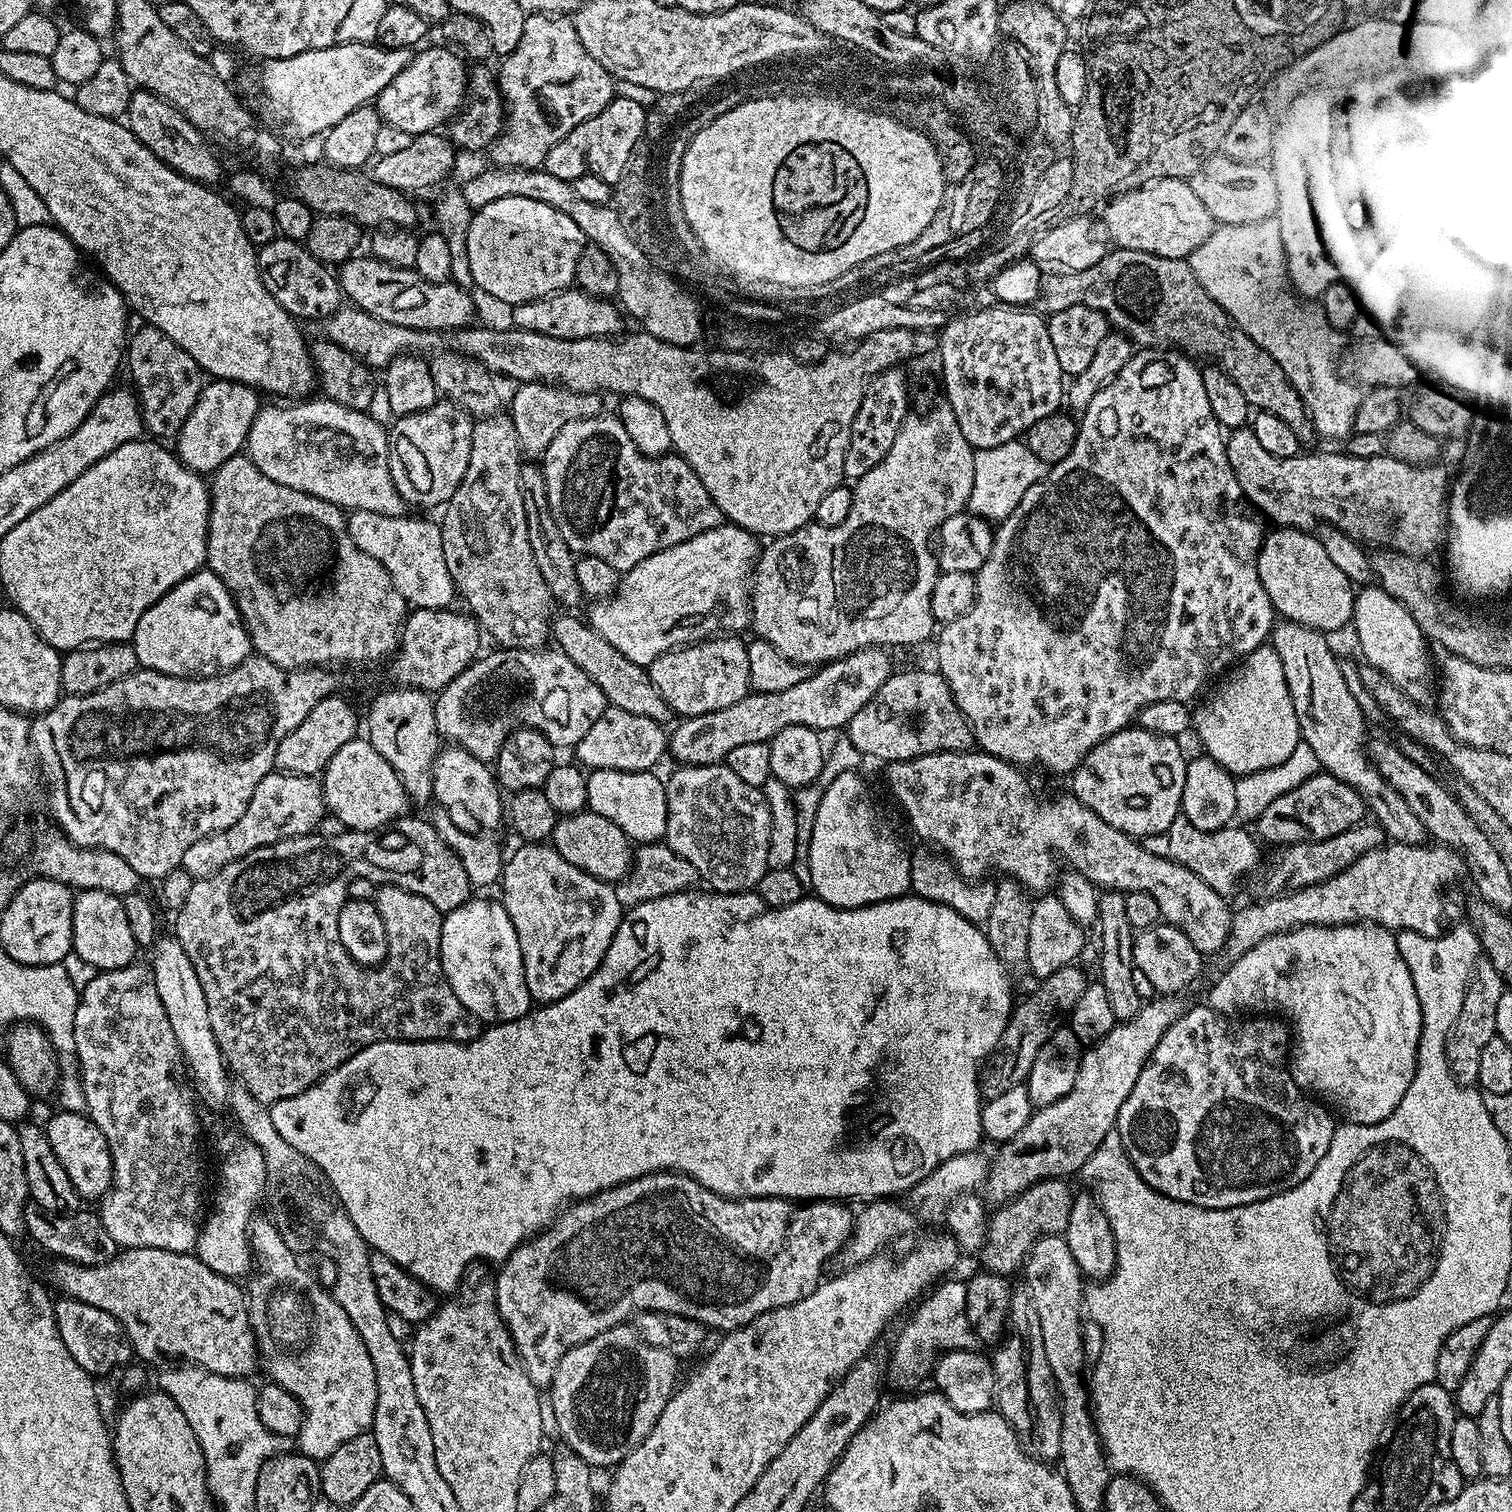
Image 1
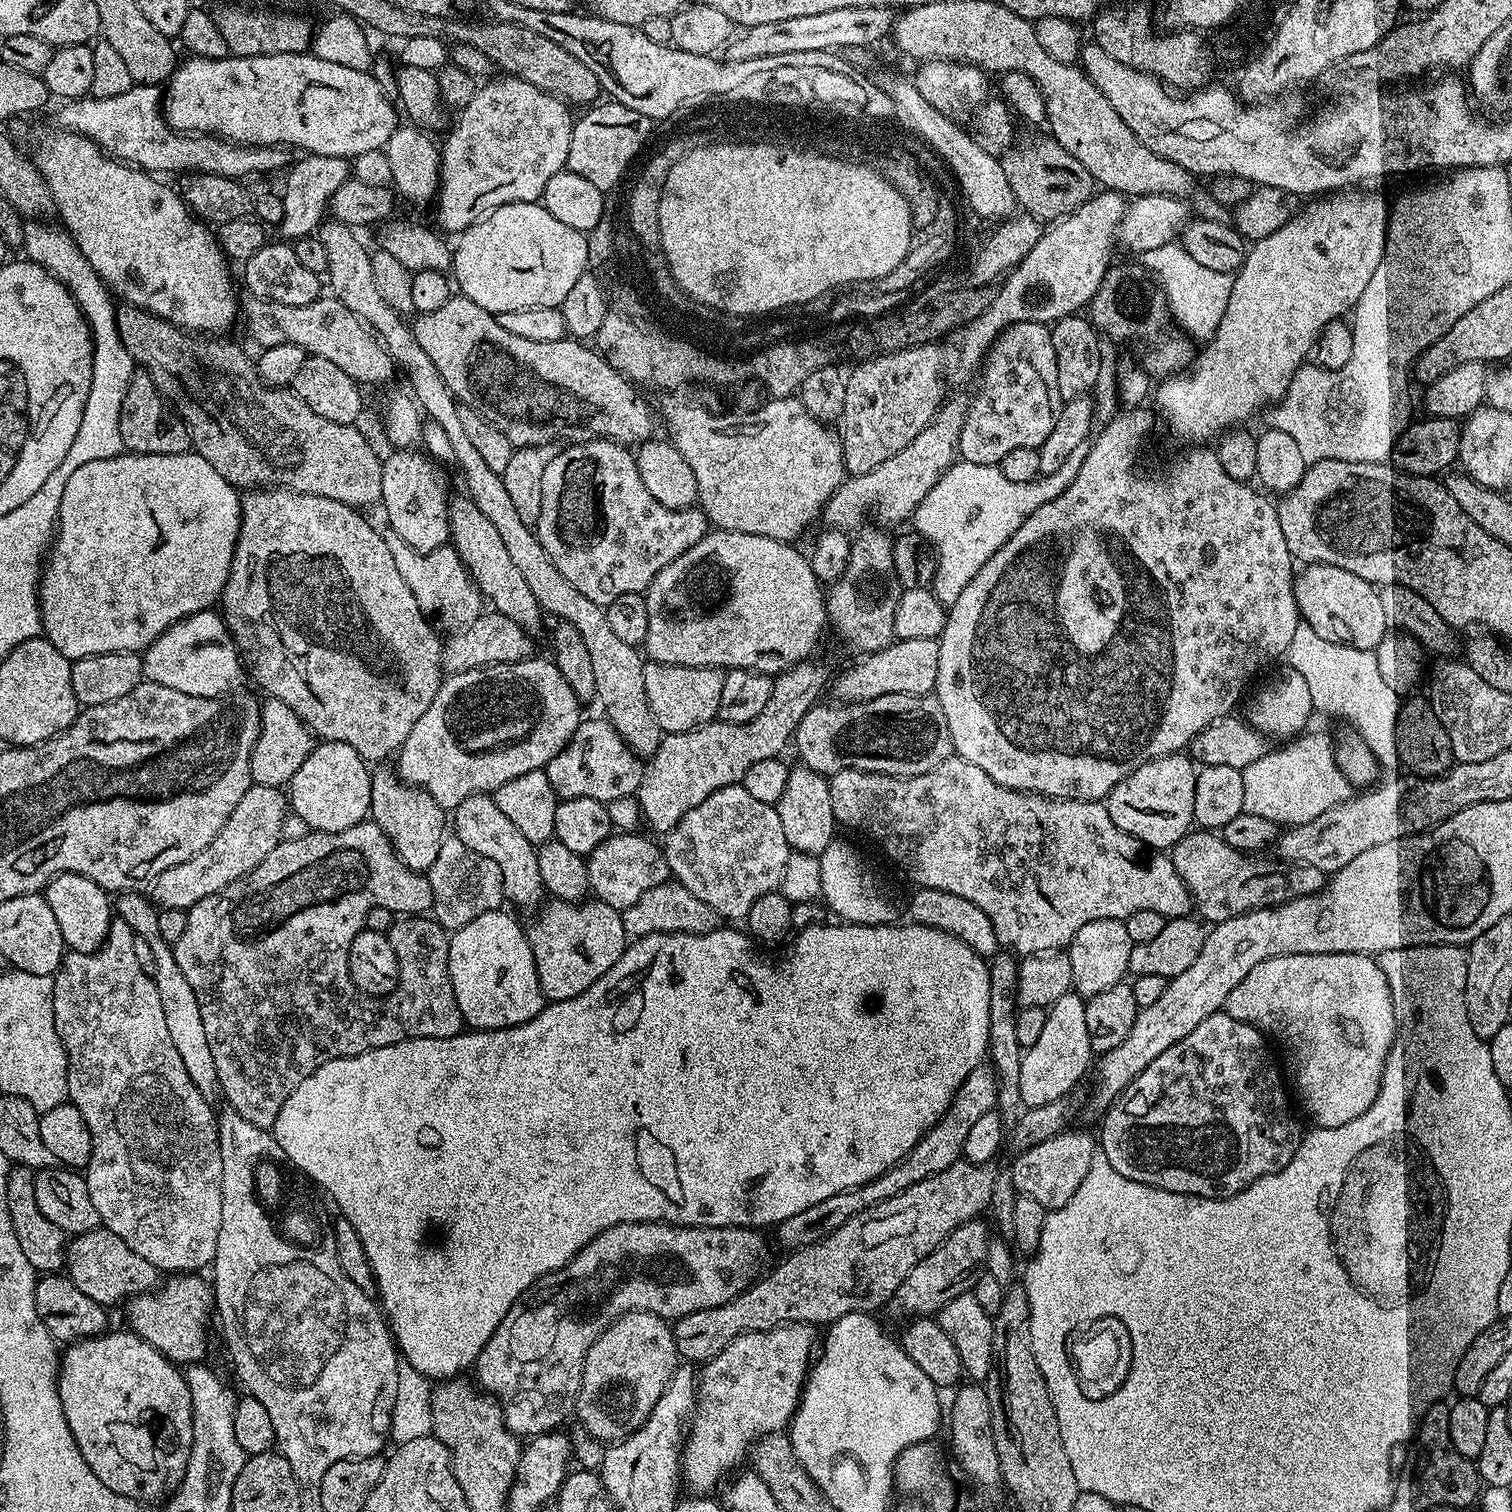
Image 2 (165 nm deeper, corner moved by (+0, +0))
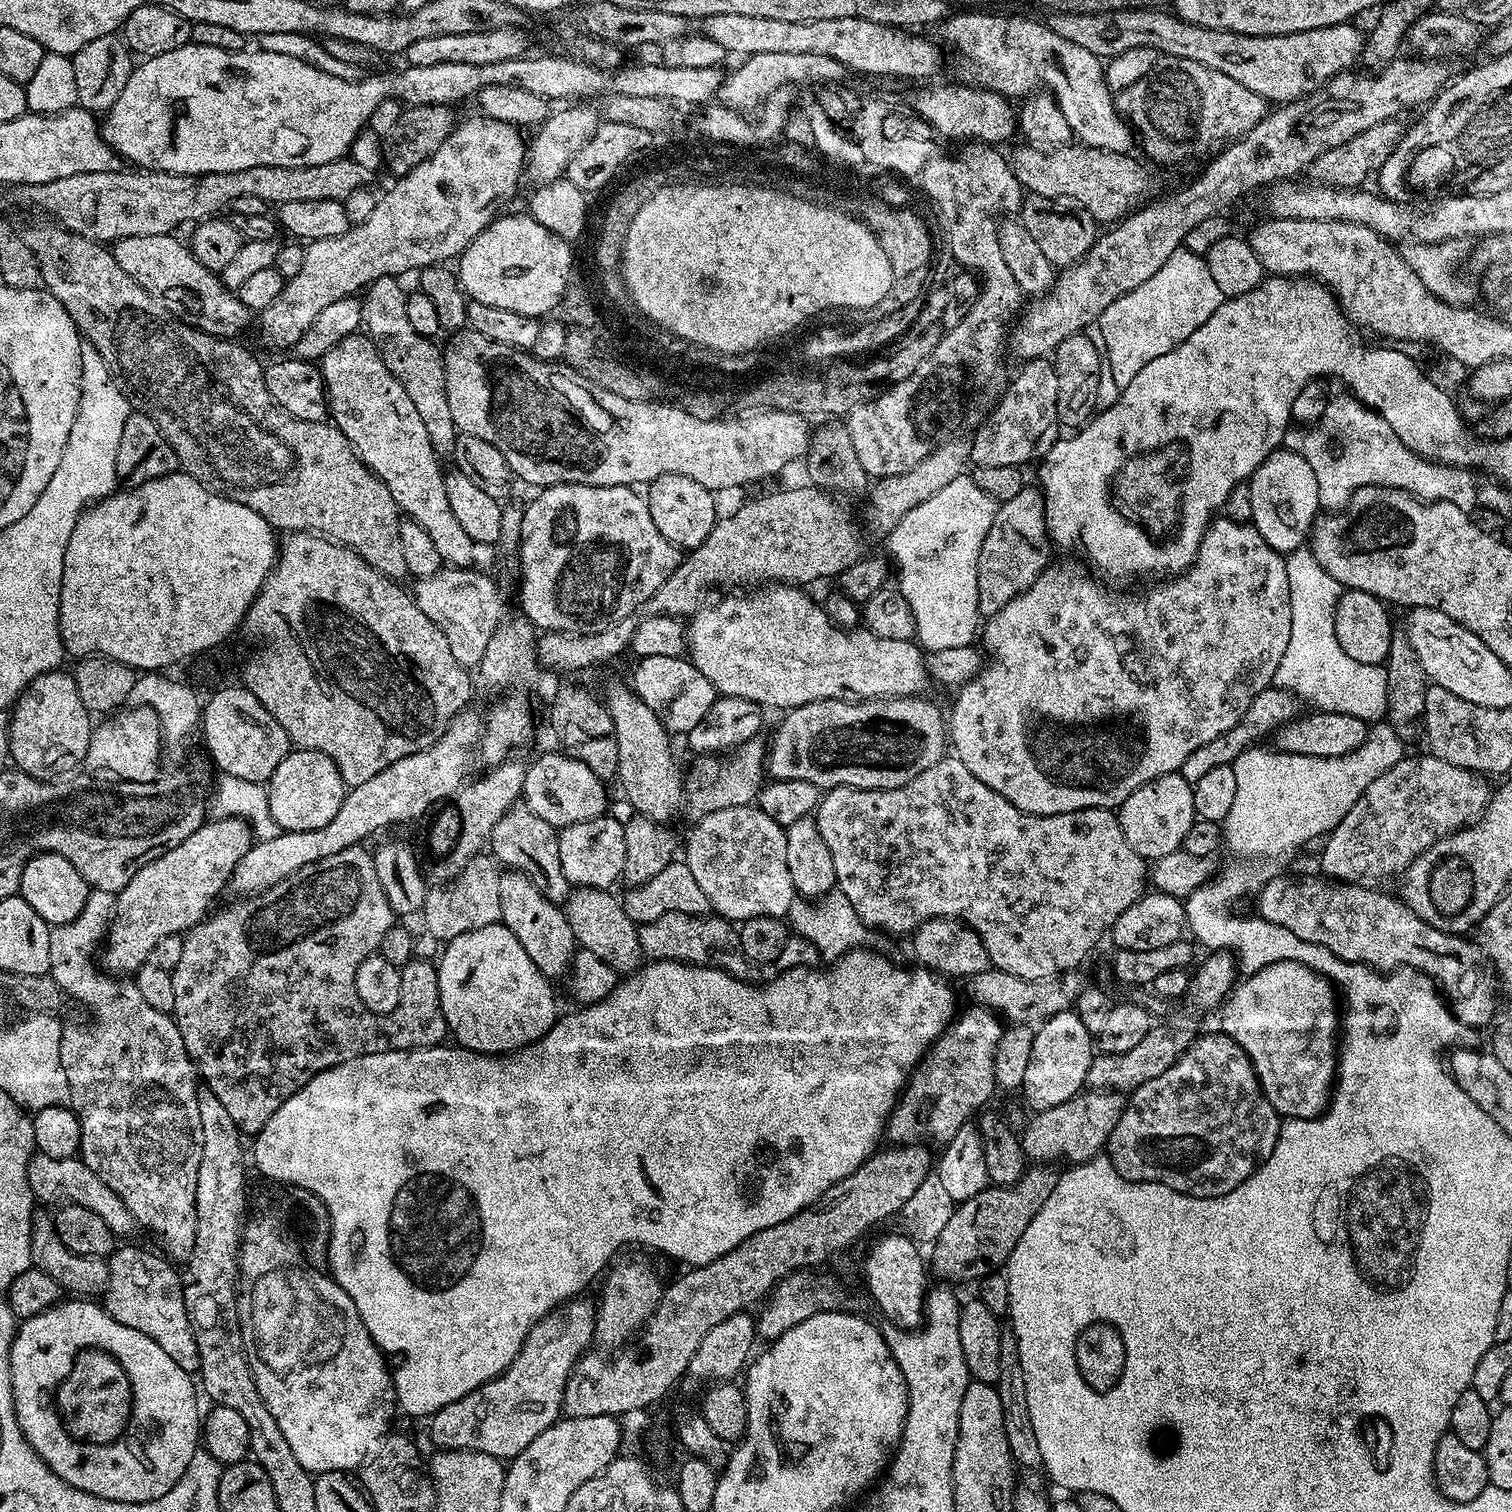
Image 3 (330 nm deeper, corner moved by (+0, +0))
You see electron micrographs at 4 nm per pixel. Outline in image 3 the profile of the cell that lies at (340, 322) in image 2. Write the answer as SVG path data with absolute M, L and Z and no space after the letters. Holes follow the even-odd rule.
M150 234L146 238L122 238L111 245L110 251L114 262L118 262L118 266L122 266L122 270L126 270L126 274L130 274L130 278L134 278L134 282L138 282L138 286L142 286L142 290L150 294L150 298L162 302L162 306L166 306L170 315L184 324L189 324L191 328L197 328L198 331L211 336L240 338L240 335L247 330L248 323L251 320L253 323L254 314L240 301L239 295L233 289L224 285L223 279L217 273L211 272L206 266L202 266L202 262L198 262L198 258L185 241L183 244L182 241L175 240L176 238L172 234L167 236Z

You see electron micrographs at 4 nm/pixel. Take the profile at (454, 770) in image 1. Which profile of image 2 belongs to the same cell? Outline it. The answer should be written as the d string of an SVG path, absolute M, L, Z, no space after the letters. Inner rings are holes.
M477 794L468 797L454 809L453 816L456 817L453 820L451 817L450 824L451 827L452 824L456 827L455 839L470 846L470 850L482 854L482 858L490 858L494 862L498 862L498 870L502 870L505 897L509 901L513 900L520 908L533 907L532 909L535 909L546 896L542 873L538 871L537 845L530 843L518 831L518 826L514 826L514 822L510 822L510 818L506 818L506 814L502 814L502 810L498 810L491 795Z

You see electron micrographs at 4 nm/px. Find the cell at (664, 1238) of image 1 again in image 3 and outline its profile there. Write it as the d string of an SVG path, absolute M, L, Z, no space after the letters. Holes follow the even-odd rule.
M573 1298L545 1314L502 1375L432 1415L427 1421L428 1432L437 1449L471 1450L511 1462L542 1430L561 1419L566 1382L596 1335L596 1304L584 1299Z

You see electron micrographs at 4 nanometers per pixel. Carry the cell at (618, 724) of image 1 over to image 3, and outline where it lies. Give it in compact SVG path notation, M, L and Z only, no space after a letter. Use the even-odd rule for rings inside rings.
M563 751L548 752L545 756L537 758L533 764L527 765L525 774L525 782L522 800L530 806L530 810L534 810L534 814L538 814L538 818L542 818L546 822L550 822L550 826L554 826L557 830L570 826L574 822L586 822L590 818L598 818L605 815L609 811L610 795L606 789L605 781L598 778L598 774L594 774L594 770L590 770L590 766L586 766L586 762L575 760Z

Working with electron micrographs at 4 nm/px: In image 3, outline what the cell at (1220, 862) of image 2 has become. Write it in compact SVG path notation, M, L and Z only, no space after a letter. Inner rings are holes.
M1287 874L1275 876L1255 897L1255 911L1266 922L1274 922L1274 926L1286 926L1286 930L1302 938L1302 942L1326 946L1326 950L1351 964L1364 964L1382 973L1394 972L1401 966L1424 972L1431 980L1435 980L1448 1007L1469 1029L1482 1027L1495 1014L1497 989L1494 987L1490 965L1480 951L1479 943L1472 941L1471 944L1463 935L1443 932L1430 926L1418 914L1414 914L1414 910L1406 907L1403 899L1380 892L1384 890L1363 888L1360 884L1329 882L1319 875L1316 876L1296 876L1293 880Z

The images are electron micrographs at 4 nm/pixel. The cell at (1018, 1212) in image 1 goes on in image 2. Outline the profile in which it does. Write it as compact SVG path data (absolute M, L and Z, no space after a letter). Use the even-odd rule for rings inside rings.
M1059 1132L1042 1142L1031 1144L1026 1151L1015 1157L1016 1161L1010 1169L1012 1186L1017 1193L1038 1198L1046 1210L1061 1208L1070 1202L1074 1190L1082 1186L1082 1178L1086 1178L1086 1170L1090 1170L1097 1156L1098 1144L1093 1133L1091 1136L1088 1132Z

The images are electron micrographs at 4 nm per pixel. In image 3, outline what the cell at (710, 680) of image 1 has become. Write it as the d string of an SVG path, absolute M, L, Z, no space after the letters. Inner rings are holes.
M684 656L674 658L644 658L635 661L630 687L636 696L658 714L658 722L669 733L686 734L706 718L706 710L716 701L717 690L710 681L694 667L691 659Z

